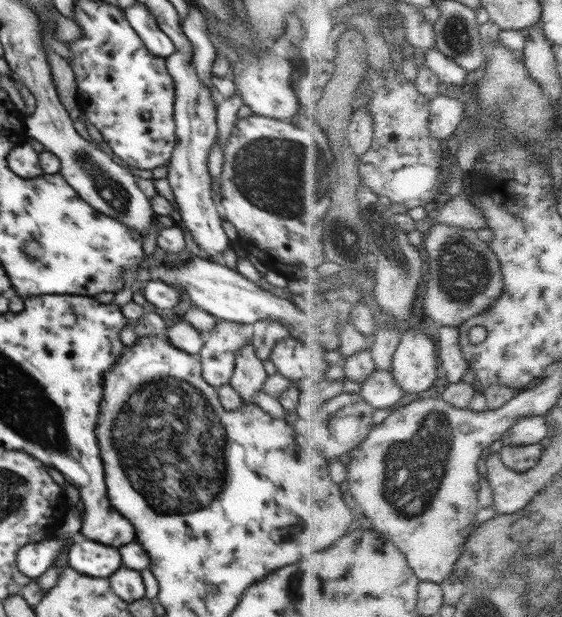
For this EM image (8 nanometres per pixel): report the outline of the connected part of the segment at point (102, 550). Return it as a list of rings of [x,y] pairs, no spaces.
[[[82,537],[78,540],[83,542],[71,544],[67,551],[67,562],[73,570],[90,577],[110,577],[122,567],[117,547],[103,546]]]

